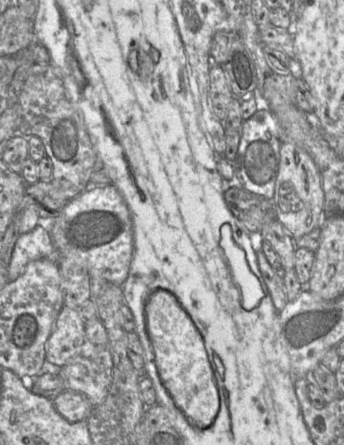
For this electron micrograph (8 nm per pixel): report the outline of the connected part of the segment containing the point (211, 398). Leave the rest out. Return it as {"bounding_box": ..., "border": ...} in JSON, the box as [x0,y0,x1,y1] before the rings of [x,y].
{"bounding_box":[145,289,220,427],"border":[[[157,289],[150,295],[145,307],[145,317],[153,363],[156,361],[163,381],[159,379],[161,388],[165,385],[175,405],[194,427],[209,427],[218,414],[220,398],[199,330],[177,298],[165,289]]]}

